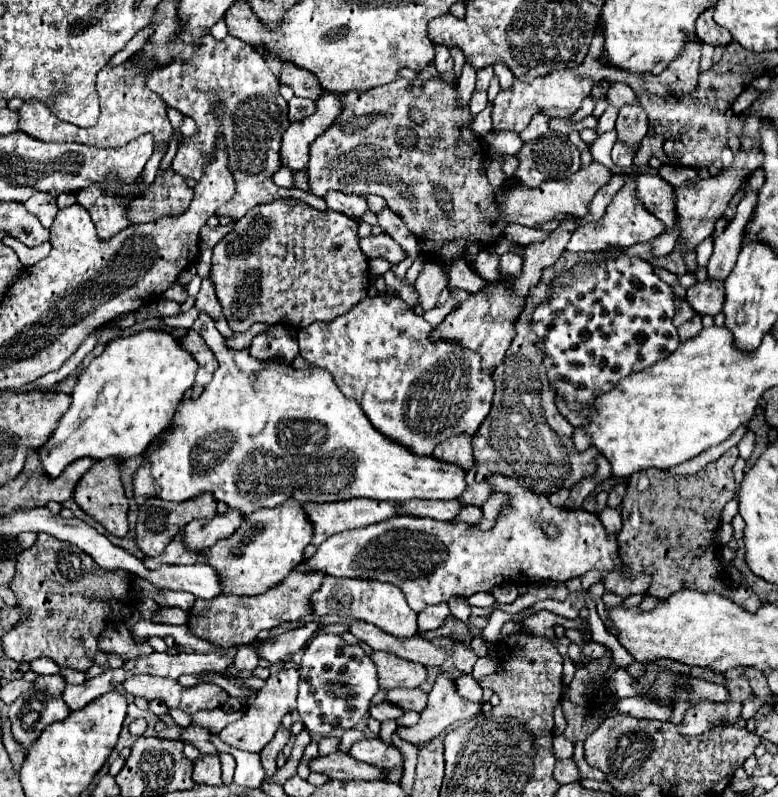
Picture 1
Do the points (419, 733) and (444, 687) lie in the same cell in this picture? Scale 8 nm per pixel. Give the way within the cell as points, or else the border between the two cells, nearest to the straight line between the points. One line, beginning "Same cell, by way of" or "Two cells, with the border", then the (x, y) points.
Same cell, by way of (437, 704)

